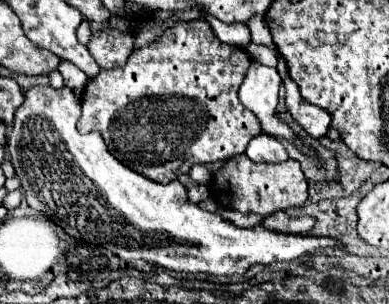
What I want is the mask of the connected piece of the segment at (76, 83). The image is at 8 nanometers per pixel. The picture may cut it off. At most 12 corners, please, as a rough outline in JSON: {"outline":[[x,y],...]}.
{"outline":[[61,62],[59,72],[65,86],[83,90],[89,78],[71,62]]}

